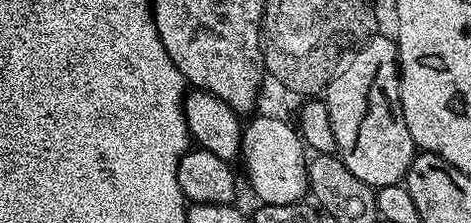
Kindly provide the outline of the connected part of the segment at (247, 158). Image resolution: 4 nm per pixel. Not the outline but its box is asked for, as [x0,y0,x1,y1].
[239,117,309,204]

